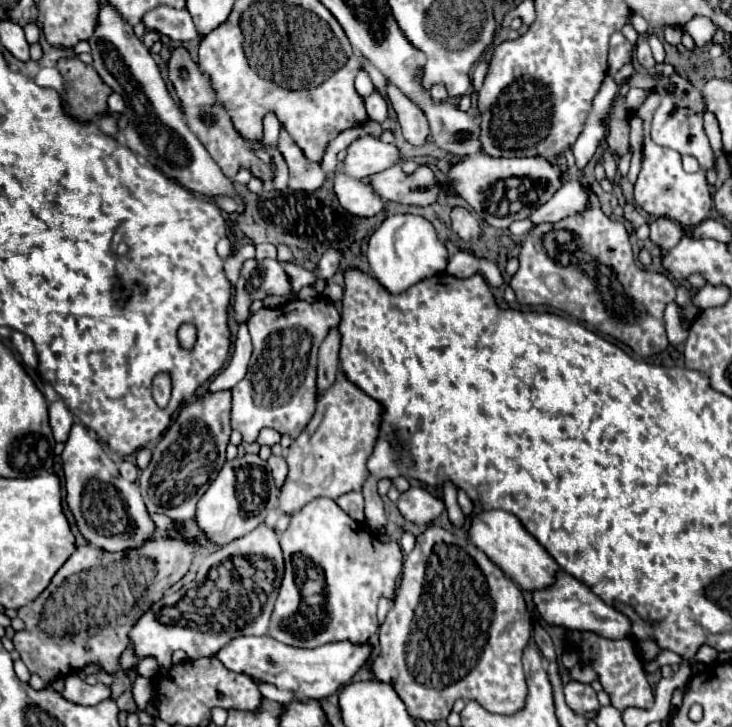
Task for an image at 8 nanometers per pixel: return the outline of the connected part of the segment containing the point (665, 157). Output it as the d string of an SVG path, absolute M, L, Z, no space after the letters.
M652 90L648 94L648 98L634 112L644 122L642 170L634 184L634 200L644 212L648 212L652 216L664 216L664 218L676 220L684 228L696 226L708 216L708 210L712 208L712 196L710 196L710 184L706 182L706 170L698 170L694 174L684 172L678 152L670 150L670 148L656 146L650 140L650 122L652 122L652 114L658 108L658 104L660 104L660 94L656 90Z

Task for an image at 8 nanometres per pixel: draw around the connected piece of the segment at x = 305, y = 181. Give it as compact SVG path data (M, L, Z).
M284 126L280 128L278 150L290 168L290 188L292 190L312 192L322 186L326 174L322 172L322 168L316 162L308 162L304 158L302 150L294 144L292 136L288 136L288 132L284 132Z

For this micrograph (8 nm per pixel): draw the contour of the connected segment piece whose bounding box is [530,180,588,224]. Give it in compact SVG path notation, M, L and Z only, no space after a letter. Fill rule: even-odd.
M570 180L556 192L556 196L552 196L552 200L548 200L540 208L536 208L530 214L530 220L532 220L532 224L558 222L570 214L584 210L586 200L588 200L588 192L584 190L584 186L576 180Z

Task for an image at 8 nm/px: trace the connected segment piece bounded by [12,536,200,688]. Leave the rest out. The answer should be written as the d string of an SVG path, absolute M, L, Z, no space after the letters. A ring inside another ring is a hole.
M152 538L140 548L104 552L92 544L76 548L56 572L48 588L28 606L18 610L26 628L16 632L12 642L30 674L38 674L46 688L70 672L98 664L104 672L116 674L120 656L130 646L128 632L148 608L164 596L192 566L200 544L186 538Z

